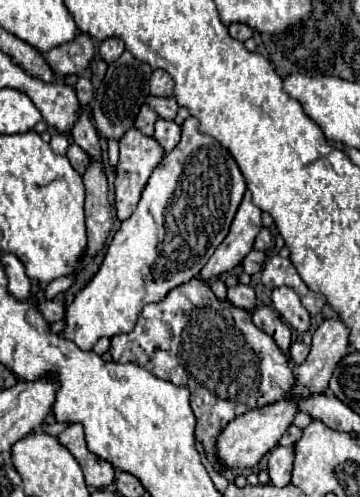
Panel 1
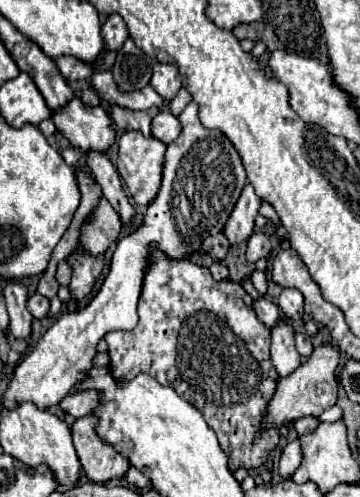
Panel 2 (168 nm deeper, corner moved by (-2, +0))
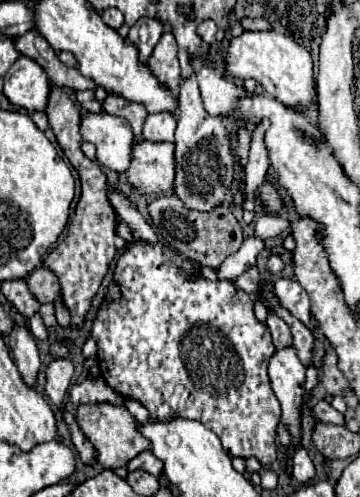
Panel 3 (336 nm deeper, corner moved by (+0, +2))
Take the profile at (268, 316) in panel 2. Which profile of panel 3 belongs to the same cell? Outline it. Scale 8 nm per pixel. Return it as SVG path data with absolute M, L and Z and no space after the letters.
M269 313L267 317L267 327L273 335L273 343L277 349L285 349L285 347L291 347L293 345L293 337L291 337L291 331L287 327L287 323L283 319L279 319L277 315Z

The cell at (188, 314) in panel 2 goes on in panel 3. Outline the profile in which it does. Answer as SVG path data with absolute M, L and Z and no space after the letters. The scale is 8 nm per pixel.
M111 193L109 197L111 197L111 203L113 203L115 213L119 215L119 219L125 221L133 229L135 241L127 247L125 253L121 253L121 257L117 261L117 267L115 267L115 273L113 273L113 283L119 287L121 297L117 301L107 301L107 297L105 297L101 301L101 307L97 311L95 321L93 321L91 337L97 343L97 359L99 359L99 373L101 373L101 377L107 381L107 385L113 391L117 391L123 397L129 397L129 399L135 399L135 401L143 403L149 409L149 413L153 417L161 419L161 421L175 419L175 417L201 421L207 429L211 429L221 439L221 445L223 445L223 449L225 449L225 453L229 457L243 457L243 459L257 457L261 461L261 465L269 465L277 457L275 433L277 433L277 425L279 425L279 417L281 417L281 407L279 407L279 401L277 401L277 397L275 397L275 393L271 389L269 375L267 375L267 365L269 365L269 359L275 355L277 347L271 341L269 329L255 319L251 297L245 291L237 289L231 281L221 281L221 279L205 281L203 277L195 275L195 263L191 263L189 259L181 257L179 253L173 253L171 249L165 249L165 245L161 245L157 241L157 233L153 233L153 227L145 221L145 217L135 207L131 207L131 203L121 193Z

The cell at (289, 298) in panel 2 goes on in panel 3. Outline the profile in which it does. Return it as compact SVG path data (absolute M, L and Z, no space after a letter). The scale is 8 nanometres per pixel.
M287 277L277 279L273 285L273 291L279 297L281 305L287 311L291 311L293 317L301 319L305 325L309 323L309 297L295 279L287 279Z

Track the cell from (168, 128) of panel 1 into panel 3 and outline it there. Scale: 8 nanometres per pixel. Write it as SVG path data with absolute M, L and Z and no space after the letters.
M155 113L149 115L143 125L143 139L157 143L157 141L173 141L175 135L175 117L171 113Z

